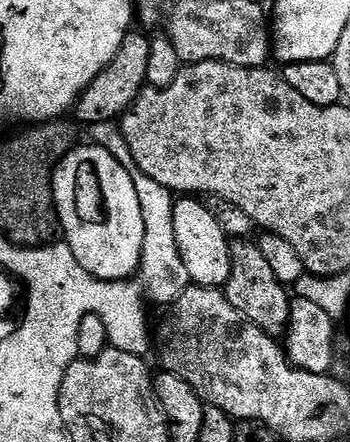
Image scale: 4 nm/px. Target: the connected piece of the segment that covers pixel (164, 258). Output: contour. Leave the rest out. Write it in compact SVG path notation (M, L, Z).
M117 138L116 144L111 144L110 150L112 156L130 173L131 180L134 181L134 189L138 192L138 205L142 205L142 213L144 214L144 240L142 241L138 279L144 282L144 287L154 302L171 305L190 286L186 265L178 253L178 237L174 237L174 205L176 199L173 192L168 191L162 185L158 185L158 181L146 177L146 173L142 173L142 169L138 169L134 157L130 157L130 149L124 138Z

